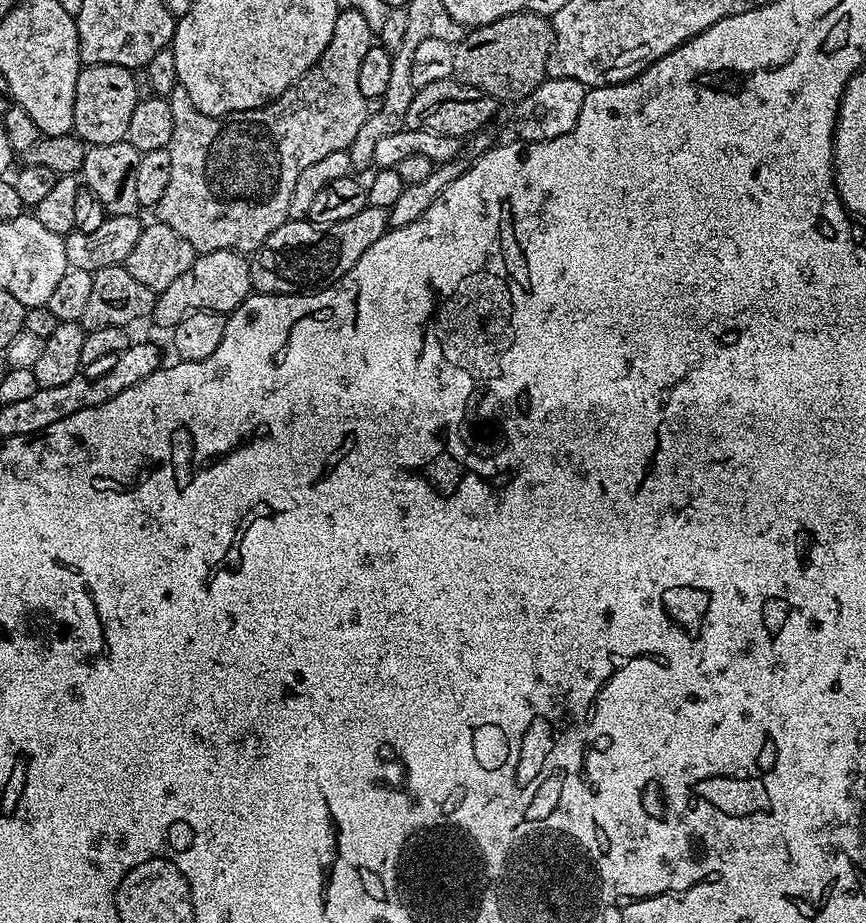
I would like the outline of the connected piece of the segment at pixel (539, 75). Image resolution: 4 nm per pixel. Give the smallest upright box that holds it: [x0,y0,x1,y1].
[454,12,551,102]

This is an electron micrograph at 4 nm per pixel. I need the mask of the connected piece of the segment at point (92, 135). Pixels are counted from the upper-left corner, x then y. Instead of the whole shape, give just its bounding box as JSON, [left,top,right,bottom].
[72,64,137,146]

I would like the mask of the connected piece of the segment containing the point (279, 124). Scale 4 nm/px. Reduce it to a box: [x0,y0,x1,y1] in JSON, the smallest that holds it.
[154,8,374,254]

